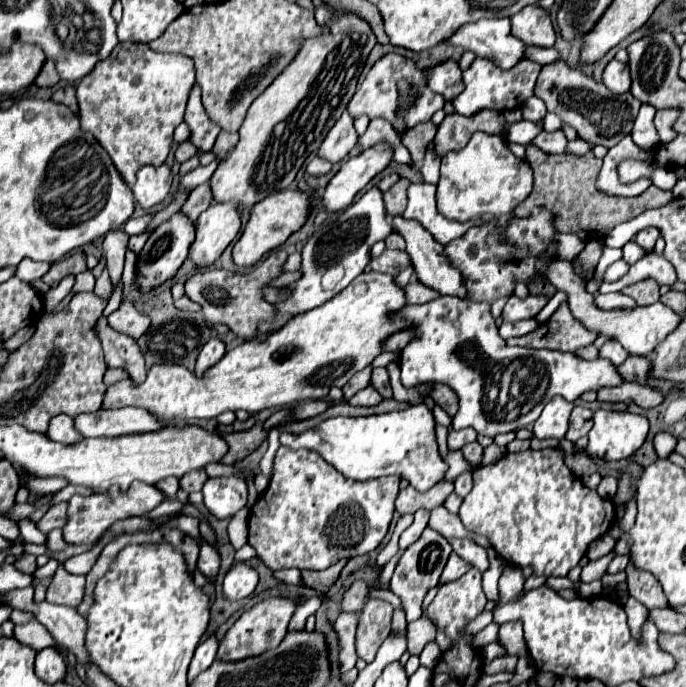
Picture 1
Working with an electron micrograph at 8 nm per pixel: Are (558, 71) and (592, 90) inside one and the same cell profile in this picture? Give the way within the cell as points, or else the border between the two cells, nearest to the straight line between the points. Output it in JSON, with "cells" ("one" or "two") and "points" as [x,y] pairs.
{"cells":"one","points":[[574,83]]}

